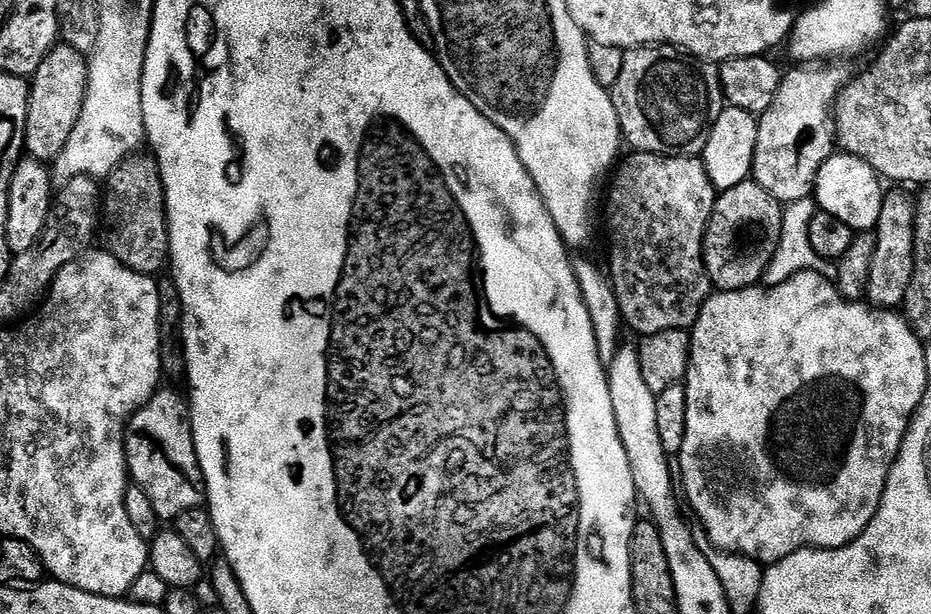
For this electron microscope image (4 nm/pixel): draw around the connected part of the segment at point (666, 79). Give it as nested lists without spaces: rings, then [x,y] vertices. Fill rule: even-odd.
[[[645,46],[630,48],[624,53],[622,74],[610,90],[612,105],[620,119],[620,131],[623,139],[628,140],[638,152],[652,152],[655,156],[694,156],[699,157],[706,142],[710,142],[710,130],[714,122],[724,113],[726,101],[720,85],[720,70],[715,63],[701,63],[695,58],[681,54],[672,46]],[[646,120],[652,128],[670,128],[670,134],[652,134]]]

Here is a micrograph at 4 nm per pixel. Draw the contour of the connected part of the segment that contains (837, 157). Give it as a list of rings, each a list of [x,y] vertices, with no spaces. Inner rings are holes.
[[[835,154],[822,166],[817,175],[814,199],[819,211],[846,222],[857,233],[872,232],[884,209],[886,193],[881,177],[865,160],[847,154]]]

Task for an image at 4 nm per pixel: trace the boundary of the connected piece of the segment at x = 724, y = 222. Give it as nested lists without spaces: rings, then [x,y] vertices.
[[[752,178],[743,180],[734,190],[719,193],[704,236],[704,265],[713,289],[733,292],[759,285],[764,271],[776,260],[783,221],[781,202]]]

